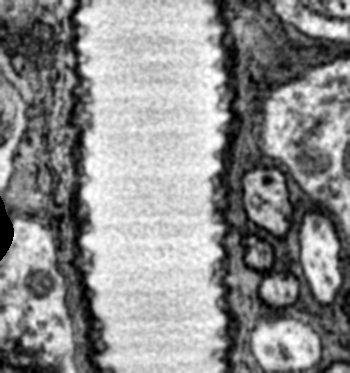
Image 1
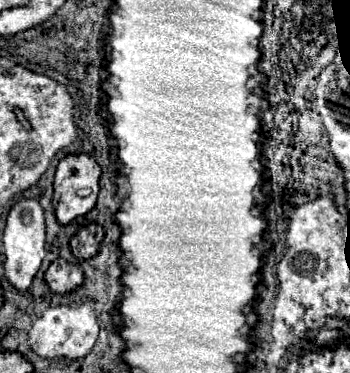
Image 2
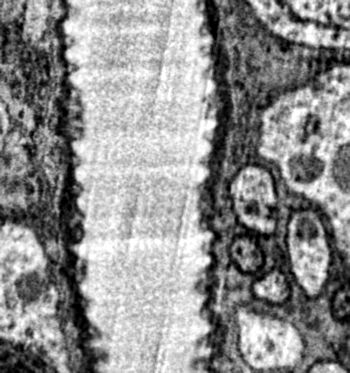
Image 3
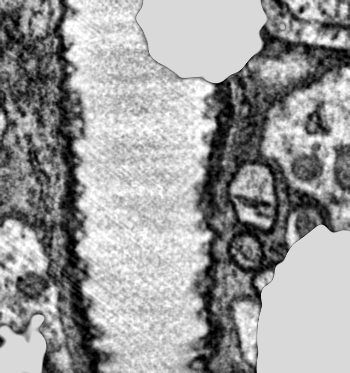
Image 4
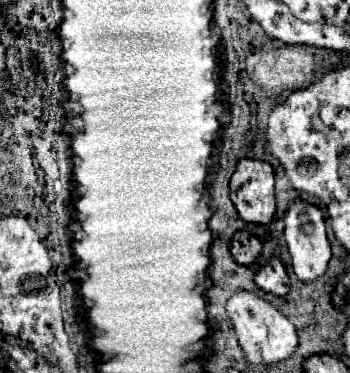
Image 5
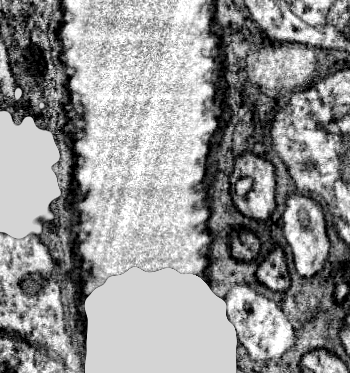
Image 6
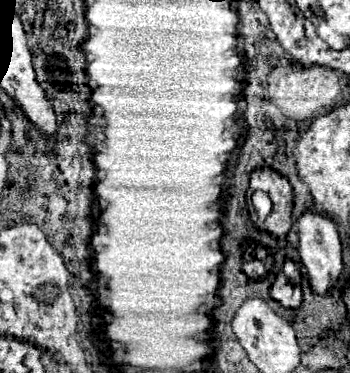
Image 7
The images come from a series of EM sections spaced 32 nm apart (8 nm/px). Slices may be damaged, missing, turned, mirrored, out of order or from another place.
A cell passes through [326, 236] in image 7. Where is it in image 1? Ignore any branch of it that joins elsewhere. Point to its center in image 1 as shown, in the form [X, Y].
[320, 246]

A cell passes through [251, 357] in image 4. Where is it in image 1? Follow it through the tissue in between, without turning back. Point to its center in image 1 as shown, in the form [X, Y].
[281, 346]

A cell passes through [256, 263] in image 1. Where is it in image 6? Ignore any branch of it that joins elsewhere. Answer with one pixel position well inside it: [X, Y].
[244, 246]

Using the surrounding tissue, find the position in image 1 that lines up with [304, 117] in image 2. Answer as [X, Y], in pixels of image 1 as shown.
[35, 136]

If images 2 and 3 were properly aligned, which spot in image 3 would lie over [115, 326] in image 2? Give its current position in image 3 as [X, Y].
[221, 343]

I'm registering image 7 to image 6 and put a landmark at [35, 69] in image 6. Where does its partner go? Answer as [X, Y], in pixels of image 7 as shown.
[57, 80]

